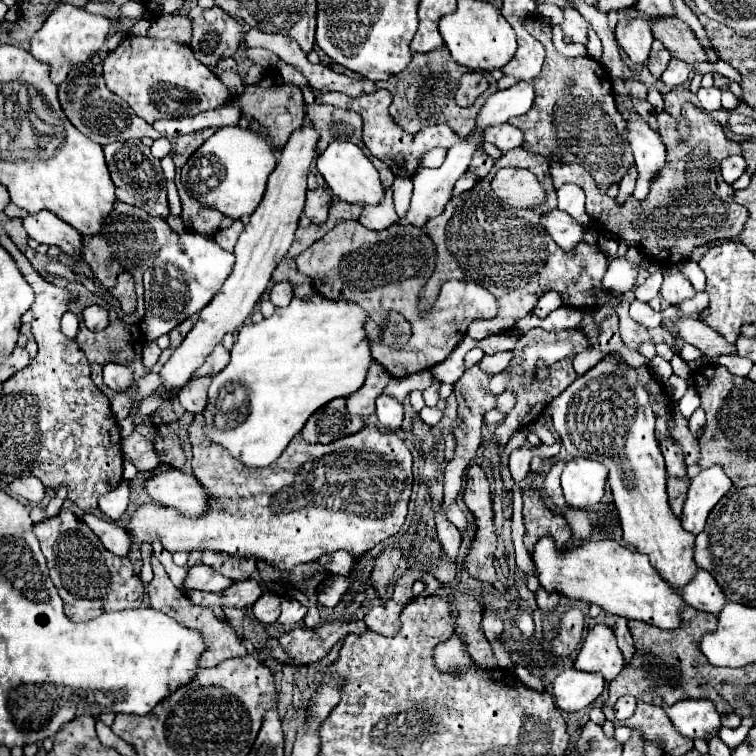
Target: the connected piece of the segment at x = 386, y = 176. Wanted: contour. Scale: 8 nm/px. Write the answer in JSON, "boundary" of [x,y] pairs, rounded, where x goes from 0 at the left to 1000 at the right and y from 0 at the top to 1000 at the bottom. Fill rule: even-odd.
{"boundary":[[[489,206],[489,212],[492,212],[492,217],[497,220],[497,225],[503,228],[503,238],[505,238],[505,243],[508,246],[513,246],[513,243],[519,243],[519,238],[521,238],[521,230],[516,228],[516,222],[505,214],[505,212],[497,212],[495,206]]]}

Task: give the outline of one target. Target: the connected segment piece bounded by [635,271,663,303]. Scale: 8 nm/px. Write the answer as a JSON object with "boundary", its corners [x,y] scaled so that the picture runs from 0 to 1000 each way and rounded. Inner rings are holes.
{"boundary":[[[869,358],[857,365],[857,370],[847,377],[840,385],[840,393],[845,398],[856,401],[862,394],[872,389],[877,373],[877,364],[874,358]]]}

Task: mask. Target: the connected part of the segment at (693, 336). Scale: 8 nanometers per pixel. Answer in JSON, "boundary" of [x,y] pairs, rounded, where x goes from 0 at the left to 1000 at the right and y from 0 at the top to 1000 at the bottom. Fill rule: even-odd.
{"boundary":[[[899,421],[892,426],[894,442],[902,452],[921,458],[934,471],[952,471],[952,468],[971,468],[971,455],[963,455],[950,439],[939,431],[929,429],[923,421]]]}

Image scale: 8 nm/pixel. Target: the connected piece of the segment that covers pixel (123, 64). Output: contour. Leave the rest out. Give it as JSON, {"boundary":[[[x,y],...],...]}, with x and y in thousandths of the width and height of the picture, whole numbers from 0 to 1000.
{"boundary":[[[172,48],[138,79],[140,114],[167,132],[175,146],[196,164],[220,156],[249,156],[307,135],[307,122],[291,103],[257,77],[249,61],[230,53],[206,53],[196,48]]]}

